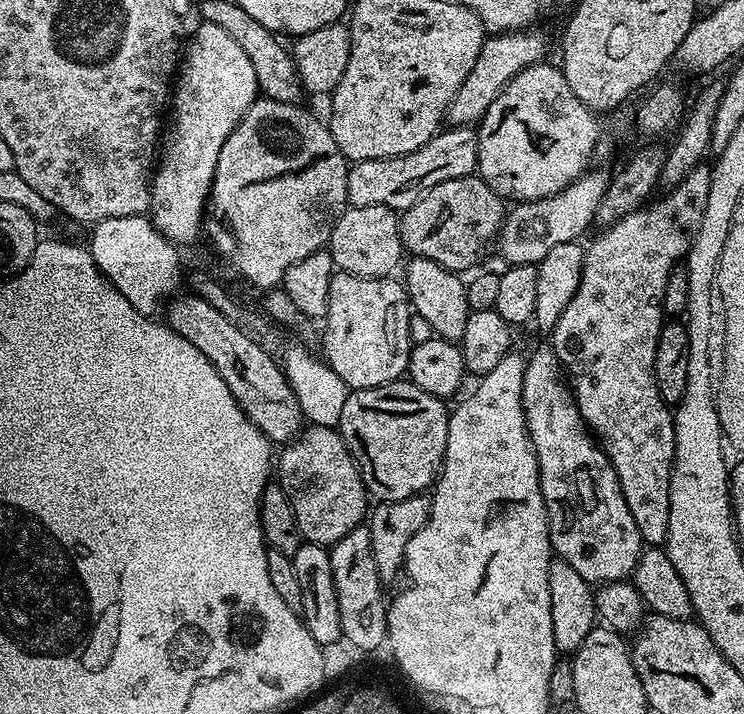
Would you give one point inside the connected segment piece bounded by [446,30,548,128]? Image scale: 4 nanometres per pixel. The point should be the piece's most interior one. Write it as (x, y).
(504, 55)

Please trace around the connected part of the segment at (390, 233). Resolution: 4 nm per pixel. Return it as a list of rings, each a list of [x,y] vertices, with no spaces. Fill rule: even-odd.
[[[386,206],[345,208],[336,220],[326,250],[332,255],[333,265],[341,272],[355,276],[388,276],[395,273],[392,271],[401,267],[400,255],[404,256],[406,252],[400,241],[400,216],[397,209]]]

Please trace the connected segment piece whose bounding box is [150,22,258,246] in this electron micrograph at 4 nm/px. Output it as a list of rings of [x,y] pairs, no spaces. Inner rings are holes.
[[[207,22],[201,23],[201,28],[192,36],[192,41],[187,41],[186,51],[182,56],[182,63],[178,68],[178,75],[174,80],[174,91],[170,96],[170,120],[172,116],[172,133],[167,133],[166,143],[162,148],[162,155],[159,157],[158,163],[154,169],[152,178],[152,207],[150,209],[150,219],[152,225],[160,231],[160,233],[171,240],[177,246],[185,246],[191,240],[201,239],[202,229],[206,224],[206,209],[208,207],[208,196],[212,192],[212,183],[214,182],[214,170],[218,164],[218,154],[222,150],[222,146],[226,142],[226,138],[230,138],[230,134],[234,130],[234,126],[238,126],[238,122],[246,114],[246,110],[250,110],[250,106],[258,98],[258,89],[256,87],[256,75],[254,74],[254,66],[250,66],[250,58],[246,58],[246,50],[242,50],[242,46],[238,46],[238,42],[226,30],[222,30],[222,26],[214,26]]]

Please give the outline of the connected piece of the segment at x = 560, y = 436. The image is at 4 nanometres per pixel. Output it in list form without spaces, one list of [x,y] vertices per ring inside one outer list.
[[[550,346],[536,348],[527,357],[522,406],[540,471],[553,553],[570,562],[590,585],[627,581],[642,551],[638,526],[630,506],[626,506],[618,474],[582,418],[564,367]]]

